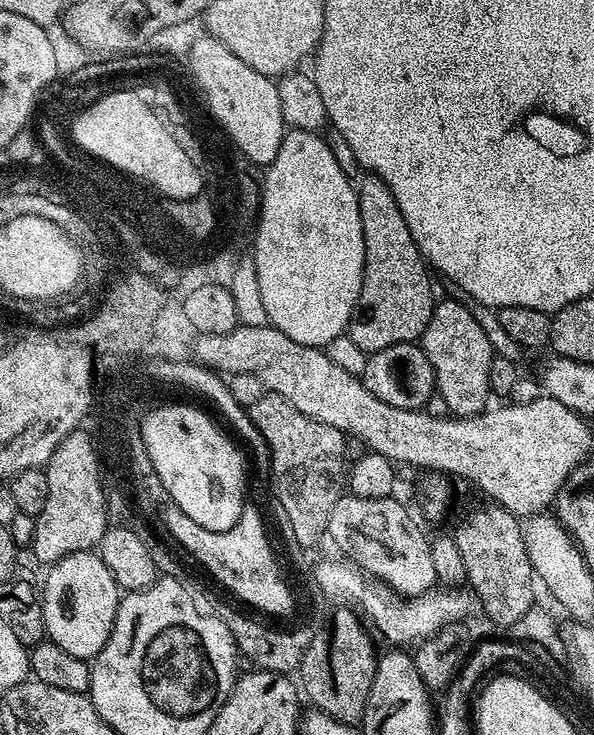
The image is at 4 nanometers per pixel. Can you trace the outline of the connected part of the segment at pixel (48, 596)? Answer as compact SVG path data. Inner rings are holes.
M95 551L75 552L62 557L47 569L48 577L42 584L42 603L44 605L44 631L47 639L62 646L66 654L74 654L74 658L91 661L110 638L110 630L114 626L114 618L118 614L122 589L114 582L114 574L102 562L102 558Z

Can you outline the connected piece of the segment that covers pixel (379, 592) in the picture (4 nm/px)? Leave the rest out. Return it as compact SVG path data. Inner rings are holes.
M375 583L368 584L360 592L360 604L364 607L363 615L376 623L375 631L385 636L392 646L415 645L431 635L437 628L441 627L449 618L464 618L464 615L474 608L474 600L467 591L464 590L433 590L426 597L421 597L415 601L413 608L404 609L393 593L387 587L377 586ZM444 591L444 592L440 592ZM468 596L469 597L468 597ZM448 616L448 617L447 617Z

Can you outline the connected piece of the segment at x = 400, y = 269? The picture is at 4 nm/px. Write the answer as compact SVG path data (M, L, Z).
M368 174L363 178L365 180L358 184L358 195L364 239L364 277L356 299L356 311L348 322L346 334L354 338L358 350L371 354L386 350L395 344L411 344L419 341L426 326L432 321L434 299L432 300L432 284L428 281L429 269L426 267L426 261L416 248L414 238L394 202L394 194L390 194L388 187L376 176Z

